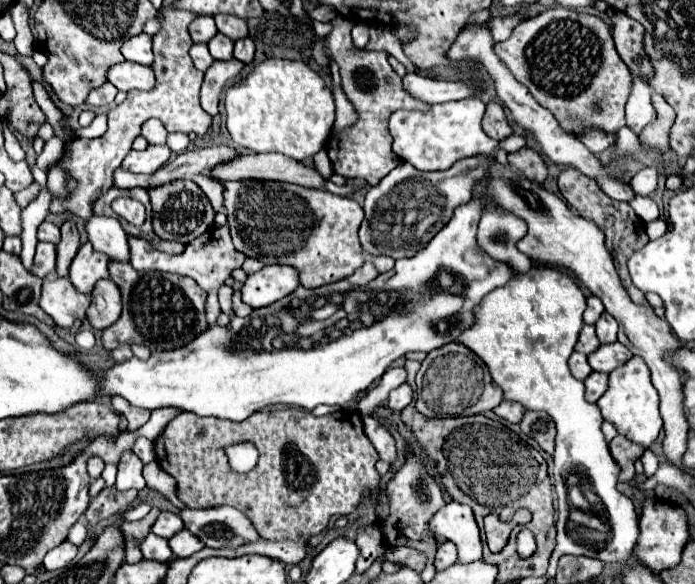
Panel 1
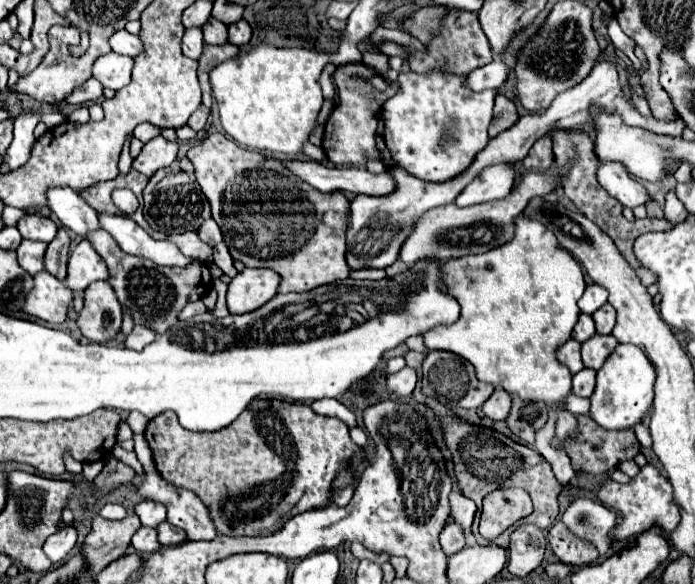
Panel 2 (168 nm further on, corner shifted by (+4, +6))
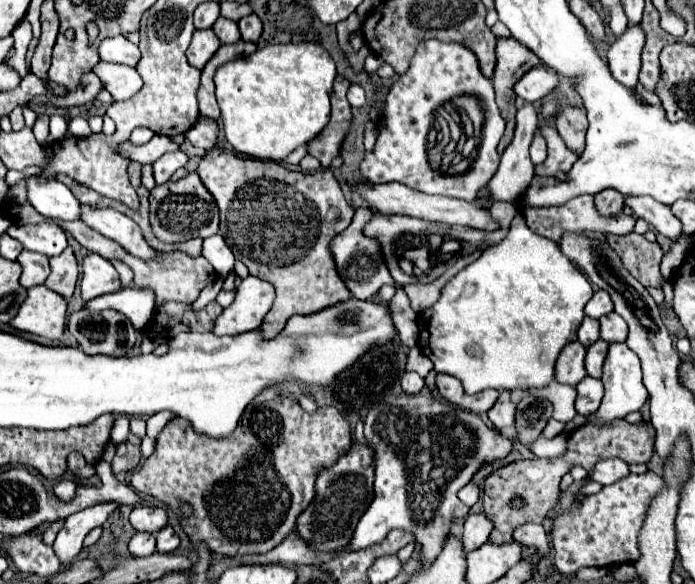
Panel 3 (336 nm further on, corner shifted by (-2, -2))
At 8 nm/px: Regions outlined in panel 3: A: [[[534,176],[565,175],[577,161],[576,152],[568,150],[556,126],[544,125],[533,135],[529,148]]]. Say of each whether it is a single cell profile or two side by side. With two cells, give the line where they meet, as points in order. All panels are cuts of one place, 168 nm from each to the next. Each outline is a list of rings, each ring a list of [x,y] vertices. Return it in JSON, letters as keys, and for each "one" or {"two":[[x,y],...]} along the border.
{"A":{"two":[[540,131],[545,140],[546,156],[540,163],[534,165]]}}

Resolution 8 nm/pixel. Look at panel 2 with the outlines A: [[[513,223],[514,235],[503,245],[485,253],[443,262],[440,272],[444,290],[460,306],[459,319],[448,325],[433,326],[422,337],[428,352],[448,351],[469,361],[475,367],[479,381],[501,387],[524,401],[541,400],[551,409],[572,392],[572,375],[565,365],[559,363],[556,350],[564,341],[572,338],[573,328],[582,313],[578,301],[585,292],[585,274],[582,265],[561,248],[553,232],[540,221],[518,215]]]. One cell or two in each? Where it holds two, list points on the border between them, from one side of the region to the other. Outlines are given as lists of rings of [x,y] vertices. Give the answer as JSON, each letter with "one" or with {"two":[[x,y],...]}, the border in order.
{"A":"one"}

